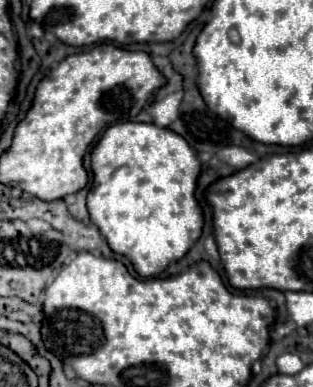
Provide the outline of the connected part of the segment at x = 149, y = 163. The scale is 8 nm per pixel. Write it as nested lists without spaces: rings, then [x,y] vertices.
[[[143,122],[113,124],[101,136],[93,150],[93,188],[87,196],[87,208],[91,220],[99,226],[113,252],[127,256],[139,276],[151,278],[163,272],[169,264],[181,260],[203,232],[203,208],[197,202],[197,178],[201,174],[201,162],[197,152],[183,136],[177,136],[169,128]]]

